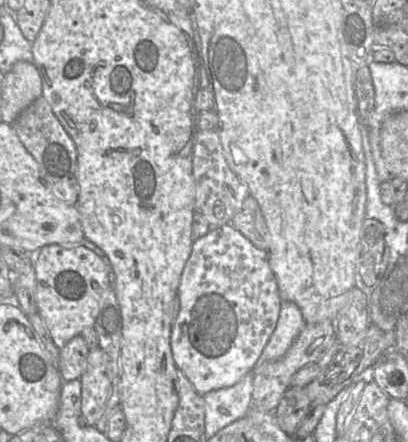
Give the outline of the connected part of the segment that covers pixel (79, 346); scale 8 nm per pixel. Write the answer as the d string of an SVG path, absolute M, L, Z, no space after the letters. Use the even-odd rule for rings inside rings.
M73 337L60 349L58 369L64 382L79 379L83 374L90 350L82 337Z

